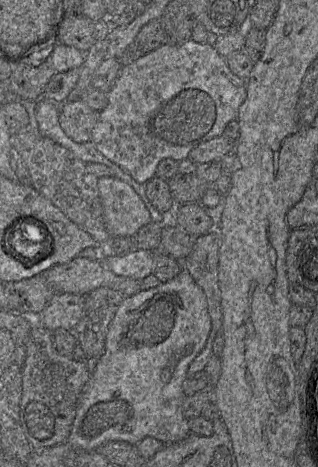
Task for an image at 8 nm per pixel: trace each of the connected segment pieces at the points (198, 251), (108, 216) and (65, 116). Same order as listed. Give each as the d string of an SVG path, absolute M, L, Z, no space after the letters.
M210 231L197 236L190 254L184 260L186 268L194 281L203 290L208 313L211 319L211 330L206 343L188 367L188 376L204 370L213 355L212 345L219 330L222 330L223 314L221 293L218 283L220 235L218 231Z
M114 176L98 179L105 226L111 237L134 236L152 219L144 202L126 182Z
M81 99L66 100L60 105L60 126L65 134L75 142L91 141L98 113Z

